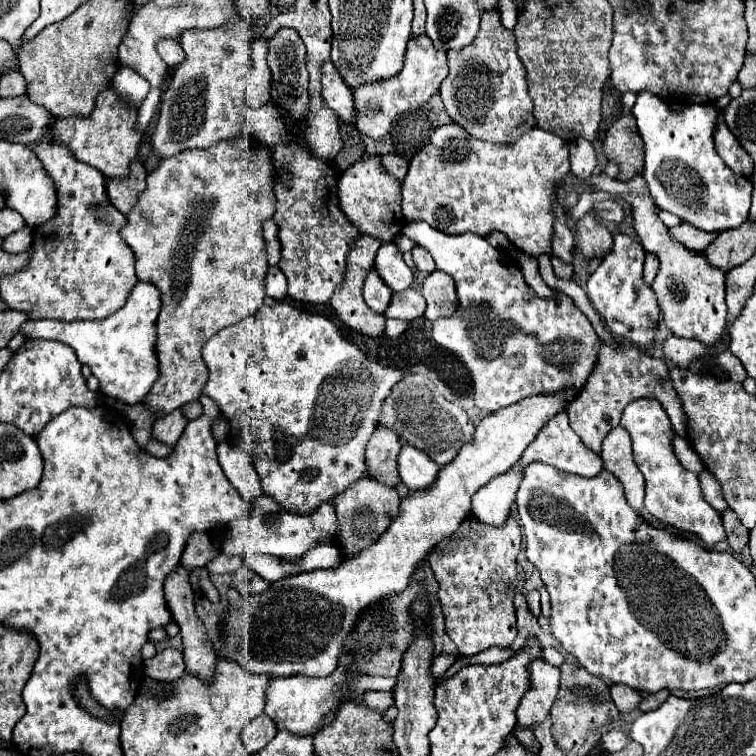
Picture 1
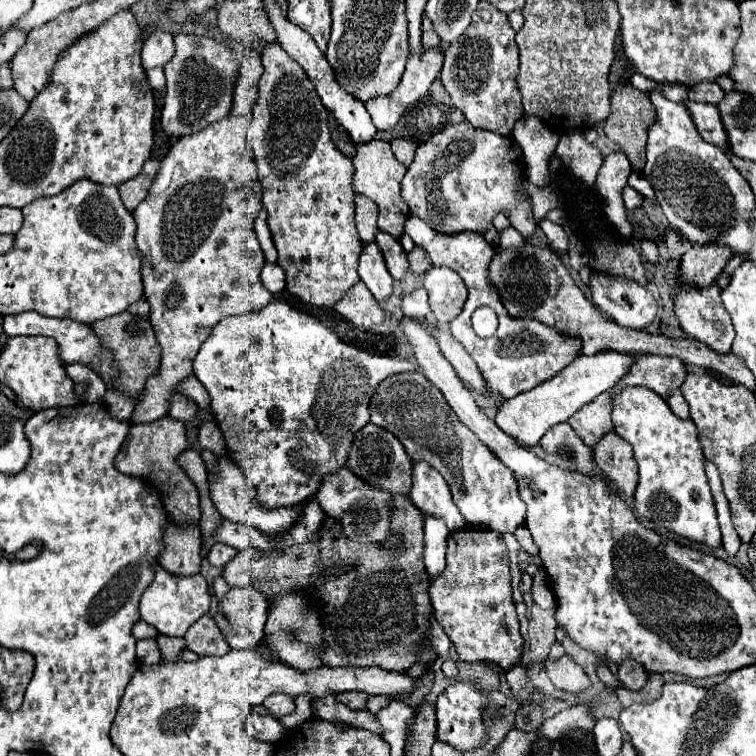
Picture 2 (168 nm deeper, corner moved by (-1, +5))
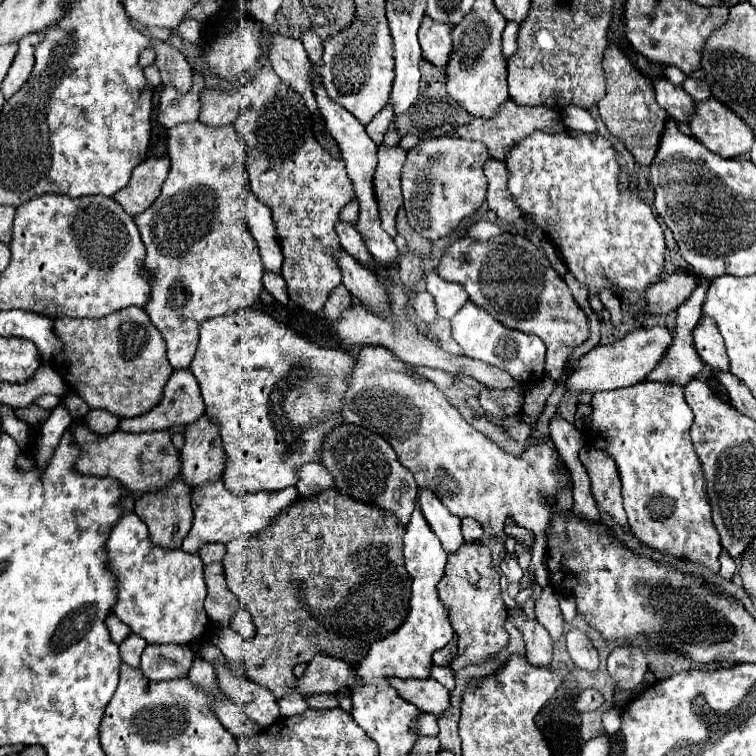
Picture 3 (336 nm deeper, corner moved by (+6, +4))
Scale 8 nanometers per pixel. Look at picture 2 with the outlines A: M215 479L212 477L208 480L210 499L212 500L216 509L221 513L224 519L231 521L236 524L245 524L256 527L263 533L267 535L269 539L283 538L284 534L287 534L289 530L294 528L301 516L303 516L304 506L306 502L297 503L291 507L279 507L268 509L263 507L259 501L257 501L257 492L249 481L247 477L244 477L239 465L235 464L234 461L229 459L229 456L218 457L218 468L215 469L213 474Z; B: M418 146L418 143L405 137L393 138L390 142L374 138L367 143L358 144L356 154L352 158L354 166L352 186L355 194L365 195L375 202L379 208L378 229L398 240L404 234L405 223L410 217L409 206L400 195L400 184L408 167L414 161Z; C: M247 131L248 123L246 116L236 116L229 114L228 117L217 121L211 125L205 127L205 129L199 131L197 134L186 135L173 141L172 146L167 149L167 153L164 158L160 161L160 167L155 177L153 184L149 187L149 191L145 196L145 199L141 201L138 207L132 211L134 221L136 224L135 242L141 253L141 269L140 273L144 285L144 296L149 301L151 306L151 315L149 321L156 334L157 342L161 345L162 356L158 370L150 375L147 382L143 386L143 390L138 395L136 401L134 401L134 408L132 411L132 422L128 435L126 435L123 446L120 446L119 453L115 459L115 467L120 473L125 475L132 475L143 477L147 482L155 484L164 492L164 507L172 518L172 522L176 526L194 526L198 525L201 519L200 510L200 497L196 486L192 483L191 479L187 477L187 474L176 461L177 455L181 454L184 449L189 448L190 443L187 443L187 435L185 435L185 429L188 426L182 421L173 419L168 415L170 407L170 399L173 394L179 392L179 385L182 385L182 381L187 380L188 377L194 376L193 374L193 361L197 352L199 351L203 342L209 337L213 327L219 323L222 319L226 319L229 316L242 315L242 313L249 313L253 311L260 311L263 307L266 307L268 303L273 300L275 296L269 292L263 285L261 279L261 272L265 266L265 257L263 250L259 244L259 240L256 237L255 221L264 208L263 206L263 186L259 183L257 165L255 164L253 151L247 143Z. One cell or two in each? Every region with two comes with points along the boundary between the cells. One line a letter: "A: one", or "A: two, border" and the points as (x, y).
A: one
B: two, border (389, 142), (392, 154), (407, 168)
C: two, border (167, 415), (165, 414), (149, 422), (131, 424)

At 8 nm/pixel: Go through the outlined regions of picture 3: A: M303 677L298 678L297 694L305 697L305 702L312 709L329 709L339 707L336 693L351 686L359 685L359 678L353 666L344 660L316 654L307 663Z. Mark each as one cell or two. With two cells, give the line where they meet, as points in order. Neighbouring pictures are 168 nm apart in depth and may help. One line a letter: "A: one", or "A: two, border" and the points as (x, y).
A: two, border (335, 693), (311, 693), (305, 697)

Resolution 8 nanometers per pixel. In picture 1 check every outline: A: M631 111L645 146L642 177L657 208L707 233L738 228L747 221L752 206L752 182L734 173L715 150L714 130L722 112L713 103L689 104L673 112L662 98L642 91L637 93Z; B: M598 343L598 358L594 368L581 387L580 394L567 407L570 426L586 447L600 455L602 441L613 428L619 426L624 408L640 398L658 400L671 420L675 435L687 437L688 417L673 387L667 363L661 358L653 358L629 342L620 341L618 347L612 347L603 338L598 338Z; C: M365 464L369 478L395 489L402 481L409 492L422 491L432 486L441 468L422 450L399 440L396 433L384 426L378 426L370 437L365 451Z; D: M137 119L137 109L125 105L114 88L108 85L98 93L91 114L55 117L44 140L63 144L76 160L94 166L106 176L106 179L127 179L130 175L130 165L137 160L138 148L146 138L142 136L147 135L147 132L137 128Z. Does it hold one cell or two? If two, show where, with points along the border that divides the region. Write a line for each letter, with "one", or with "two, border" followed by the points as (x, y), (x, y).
A: one
B: one
C: two, border (401, 441), (397, 457), (397, 472), (401, 480)
D: one

